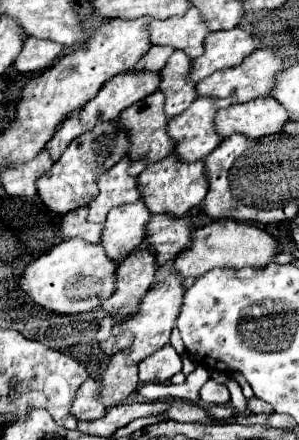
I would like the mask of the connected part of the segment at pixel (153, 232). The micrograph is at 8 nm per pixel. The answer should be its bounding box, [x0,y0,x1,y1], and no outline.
[145,215,191,265]

